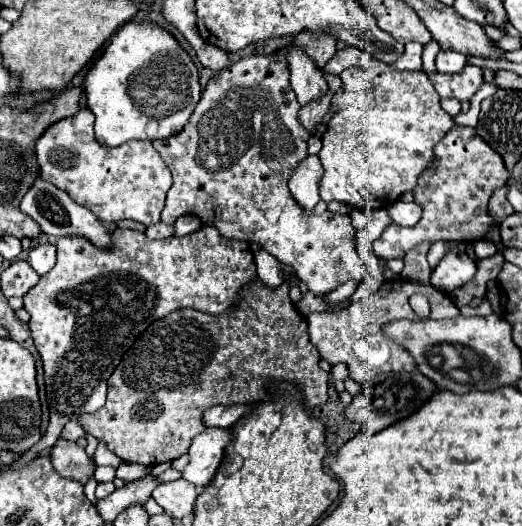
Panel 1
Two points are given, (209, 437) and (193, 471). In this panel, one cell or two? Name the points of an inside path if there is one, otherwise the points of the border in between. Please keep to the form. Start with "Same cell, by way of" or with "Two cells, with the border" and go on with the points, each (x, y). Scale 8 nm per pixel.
Same cell, by way of (206, 456)

